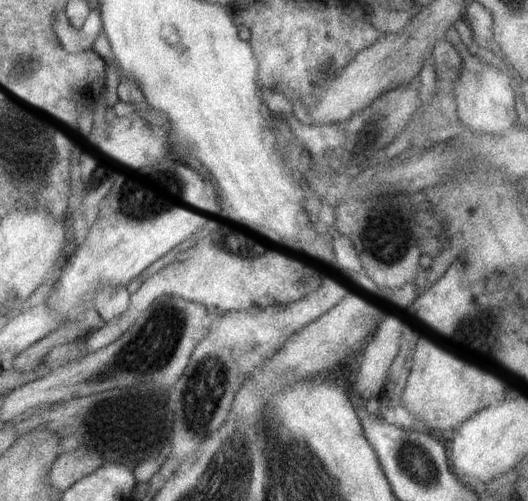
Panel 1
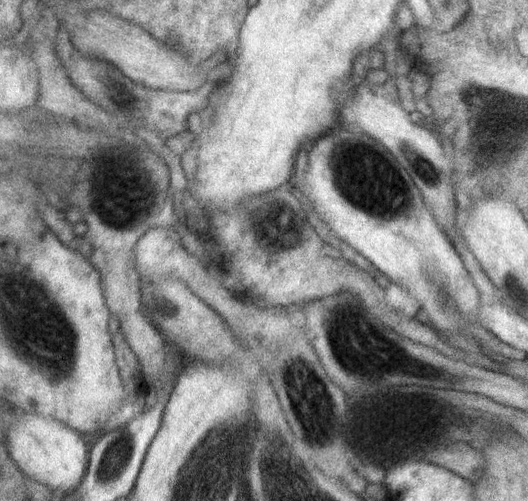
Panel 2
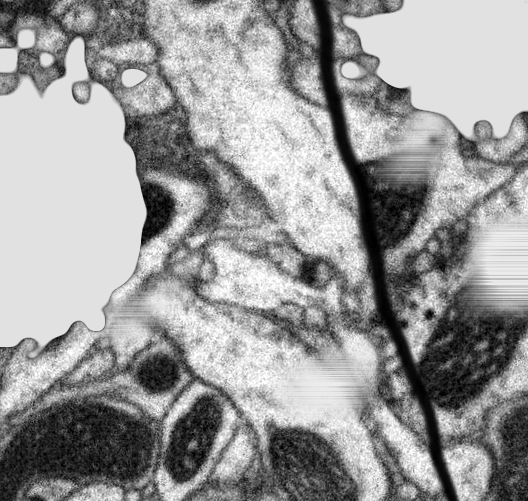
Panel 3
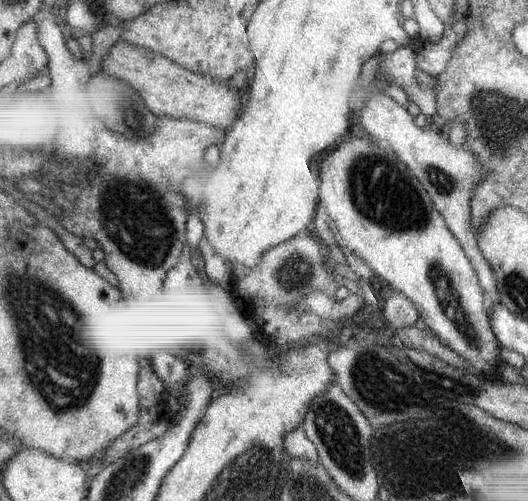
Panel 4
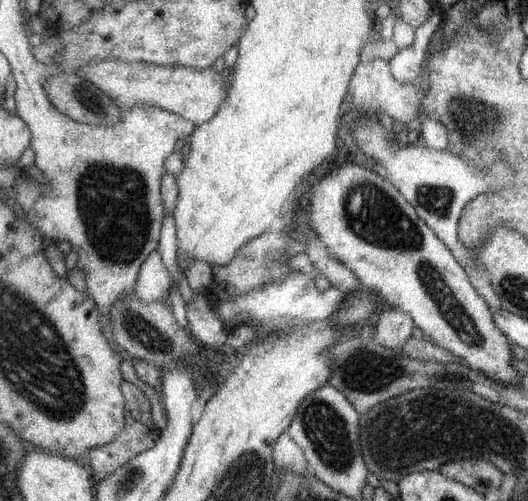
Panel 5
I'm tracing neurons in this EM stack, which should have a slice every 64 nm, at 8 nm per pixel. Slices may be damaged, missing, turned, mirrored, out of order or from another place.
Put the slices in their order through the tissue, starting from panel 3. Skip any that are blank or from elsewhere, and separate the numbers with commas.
3, 5, 4, 2, 1

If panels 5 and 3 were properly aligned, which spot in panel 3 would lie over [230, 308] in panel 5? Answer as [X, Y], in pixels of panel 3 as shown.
[296, 292]

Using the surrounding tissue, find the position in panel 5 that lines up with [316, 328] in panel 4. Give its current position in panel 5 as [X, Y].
[297, 325]

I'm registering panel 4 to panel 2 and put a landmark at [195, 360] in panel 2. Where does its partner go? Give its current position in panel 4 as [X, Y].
[224, 394]

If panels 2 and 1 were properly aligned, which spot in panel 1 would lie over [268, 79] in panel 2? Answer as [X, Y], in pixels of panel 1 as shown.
[230, 113]

